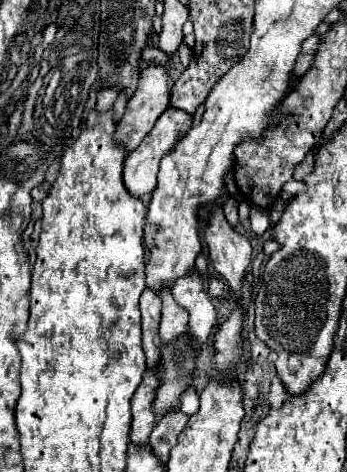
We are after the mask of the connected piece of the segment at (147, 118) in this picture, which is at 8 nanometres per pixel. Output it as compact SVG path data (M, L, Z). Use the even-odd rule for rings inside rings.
M148 65L146 69L142 69L140 73L140 83L136 87L136 91L132 93L128 105L126 105L126 113L124 117L118 121L116 133L114 137L126 145L128 151L134 151L142 139L150 133L150 129L154 127L156 119L162 115L164 109L170 107L170 87L168 87L168 69L164 65Z

